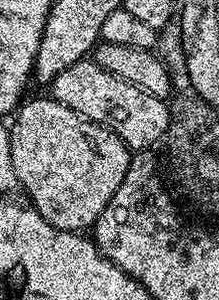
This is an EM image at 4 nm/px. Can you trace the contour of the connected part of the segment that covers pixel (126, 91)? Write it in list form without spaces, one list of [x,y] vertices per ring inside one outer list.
[[[86,57],[71,65],[71,69],[63,69],[63,73],[53,79],[51,90],[52,98],[67,105],[67,109],[106,127],[108,131],[114,131],[130,152],[152,148],[152,143],[166,138],[169,130],[168,102],[107,73],[107,69],[94,63],[92,58]]]

